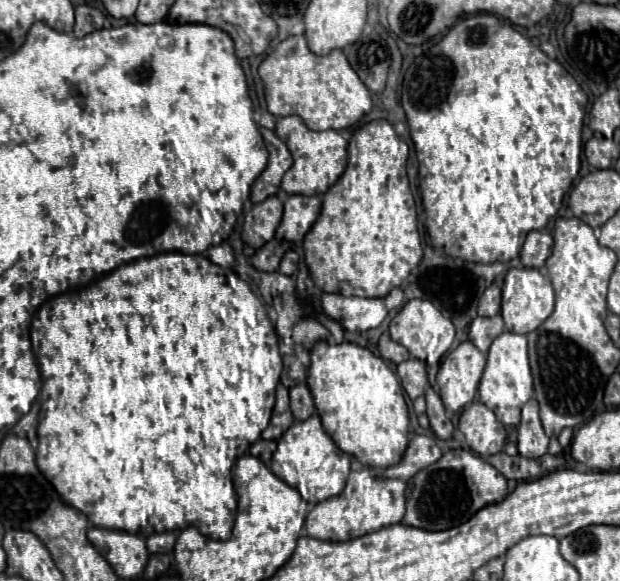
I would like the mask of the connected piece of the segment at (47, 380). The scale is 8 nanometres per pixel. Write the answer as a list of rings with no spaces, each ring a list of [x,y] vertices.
[[[170,252],[170,254],[156,254],[156,256],[150,256],[150,258],[140,258],[140,260],[134,260],[134,262],[128,262],[128,264],[122,264],[118,268],[114,268],[110,274],[104,274],[96,280],[92,280],[88,286],[84,288],[78,288],[78,290],[72,290],[72,292],[64,292],[64,294],[58,294],[58,296],[52,296],[48,298],[40,308],[38,312],[34,314],[32,318],[32,328],[30,328],[30,340],[32,340],[32,350],[36,350],[36,360],[38,360],[38,368],[40,368],[40,376],[42,376],[42,402],[40,406],[44,408],[42,412],[42,418],[38,422],[38,450],[36,450],[36,464],[40,468],[40,472],[54,484],[56,492],[62,496],[62,500],[70,506],[74,506],[76,510],[80,510],[82,514],[88,516],[88,520],[98,526],[98,528],[110,528],[110,530],[126,530],[126,532],[132,532],[132,534],[138,534],[138,536],[150,536],[154,532],[166,532],[166,530],[182,530],[182,528],[188,528],[188,526],[196,526],[204,536],[212,538],[212,540],[228,540],[230,534],[232,534],[232,526],[234,526],[234,520],[236,520],[236,492],[234,492],[234,486],[232,486],[232,476],[230,476],[230,468],[232,464],[236,462],[236,458],[240,456],[240,450],[246,442],[256,442],[262,434],[262,430],[268,426],[270,422],[270,416],[272,416],[272,408],[274,408],[274,396],[276,396],[276,386],[278,386],[278,380],[280,380],[280,372],[282,372],[282,356],[280,356],[280,350],[278,350],[278,338],[276,338],[276,330],[268,318],[268,312],[264,308],[264,304],[260,302],[249,284],[239,278],[239,276],[222,266],[216,266],[212,264],[206,256],[202,254],[178,254],[178,252]]]

